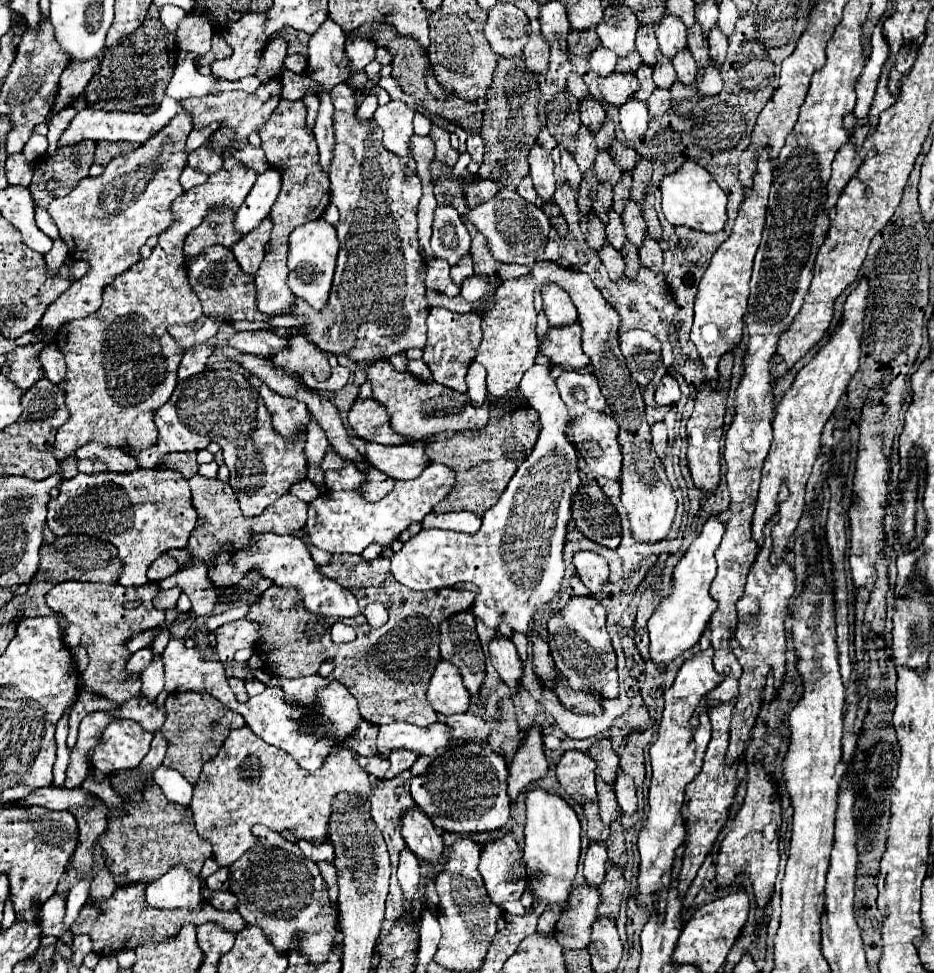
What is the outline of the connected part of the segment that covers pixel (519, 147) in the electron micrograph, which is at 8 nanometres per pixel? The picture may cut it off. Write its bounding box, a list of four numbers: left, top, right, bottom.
[477,57,539,189]

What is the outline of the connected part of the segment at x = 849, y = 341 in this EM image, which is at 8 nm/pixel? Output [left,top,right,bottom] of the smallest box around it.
[753,279,869,563]

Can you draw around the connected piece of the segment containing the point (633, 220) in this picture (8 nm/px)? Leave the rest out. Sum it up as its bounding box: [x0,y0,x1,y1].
[621,199,647,247]

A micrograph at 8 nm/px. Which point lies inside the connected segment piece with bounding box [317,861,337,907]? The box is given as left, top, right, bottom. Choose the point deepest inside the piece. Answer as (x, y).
(327, 870)

